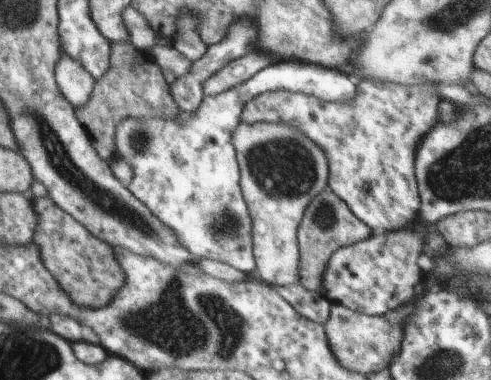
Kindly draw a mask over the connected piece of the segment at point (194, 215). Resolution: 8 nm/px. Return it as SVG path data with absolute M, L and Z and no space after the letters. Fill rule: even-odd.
M276 62L260 70L248 82L238 88L228 89L218 96L205 96L200 108L189 114L180 110L172 119L141 119L130 117L117 126L117 157L132 166L134 176L129 184L130 192L177 235L179 241L196 259L207 258L216 262L232 265L245 273L256 273L254 254L252 254L252 220L246 210L241 189L241 172L231 143L231 132L241 124L244 104L260 92L268 90L292 90L302 94L314 94L324 100L352 101L357 96L356 76L339 71L338 68L314 66L306 62Z

